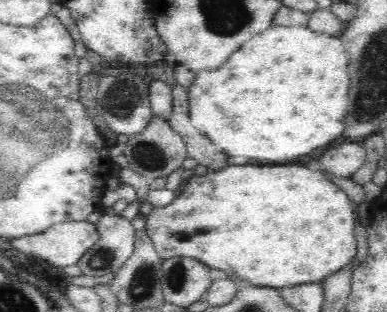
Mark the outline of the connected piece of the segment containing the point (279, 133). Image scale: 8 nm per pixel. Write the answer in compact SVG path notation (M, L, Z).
M308 24L273 25L257 35L257 38L253 37L253 40L243 44L243 48L239 48L239 52L235 52L235 56L231 56L231 60L227 60L227 64L219 67L219 72L203 71L196 75L195 86L193 86L191 94L189 94L191 122L193 126L207 134L213 144L223 148L223 151L231 157L247 156L247 158L253 160L253 163L258 163L259 165L291 163L301 156L311 154L313 150L319 151L319 148L327 147L327 145L335 142L337 138L347 132L345 118L347 118L347 94L349 94L349 88L351 88L351 74L349 74L351 61L350 48L339 35L314 30Z

